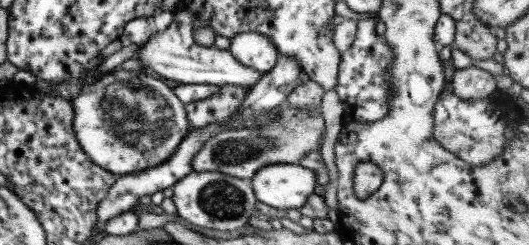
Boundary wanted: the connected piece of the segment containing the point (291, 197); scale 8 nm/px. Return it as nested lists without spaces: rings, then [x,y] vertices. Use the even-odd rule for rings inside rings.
[[[300,164],[265,165],[251,177],[256,201],[275,210],[298,210],[315,191],[315,173]]]

